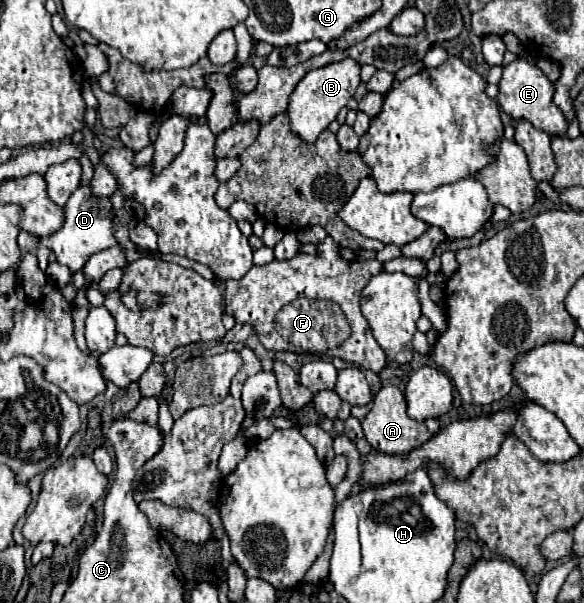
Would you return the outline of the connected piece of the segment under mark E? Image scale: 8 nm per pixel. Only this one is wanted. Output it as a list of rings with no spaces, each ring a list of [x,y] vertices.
[[[516,59],[510,65],[504,67],[502,79],[498,83],[498,105],[514,119],[526,119],[530,121],[536,129],[548,133],[550,137],[556,135],[566,135],[568,131],[568,121],[562,113],[560,107],[554,105],[552,97],[554,97],[554,83],[536,67],[530,65],[524,59]]]

